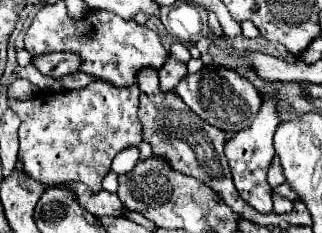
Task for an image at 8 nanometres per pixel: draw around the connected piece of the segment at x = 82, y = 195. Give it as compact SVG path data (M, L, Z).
M68 183L68 185L74 189L80 205L82 205L86 211L98 215L98 217L104 217L104 215L122 217L124 211L128 211L128 209L120 203L118 195L114 195L114 193L108 193L108 191L98 191L98 193L94 193L94 191L90 191L90 187L84 187L84 183Z

